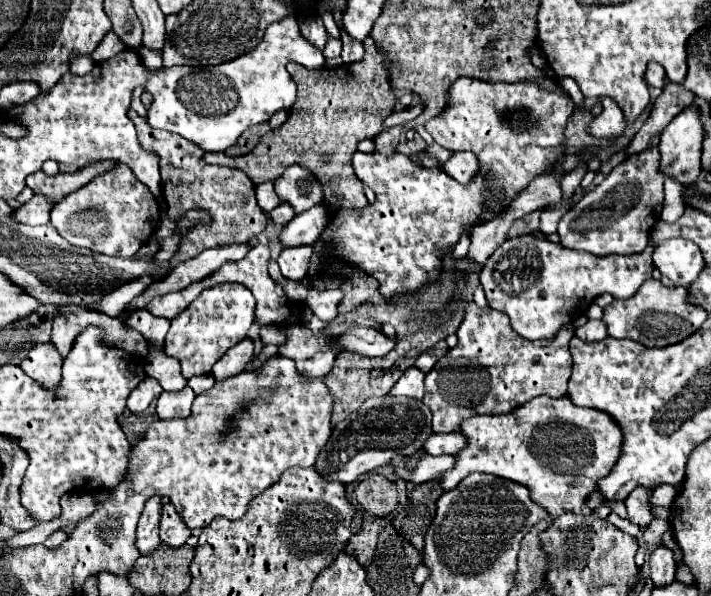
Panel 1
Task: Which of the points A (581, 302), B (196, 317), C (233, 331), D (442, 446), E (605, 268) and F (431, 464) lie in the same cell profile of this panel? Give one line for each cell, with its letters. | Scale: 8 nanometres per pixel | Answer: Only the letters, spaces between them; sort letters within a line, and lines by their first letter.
A E
B C
D
F

